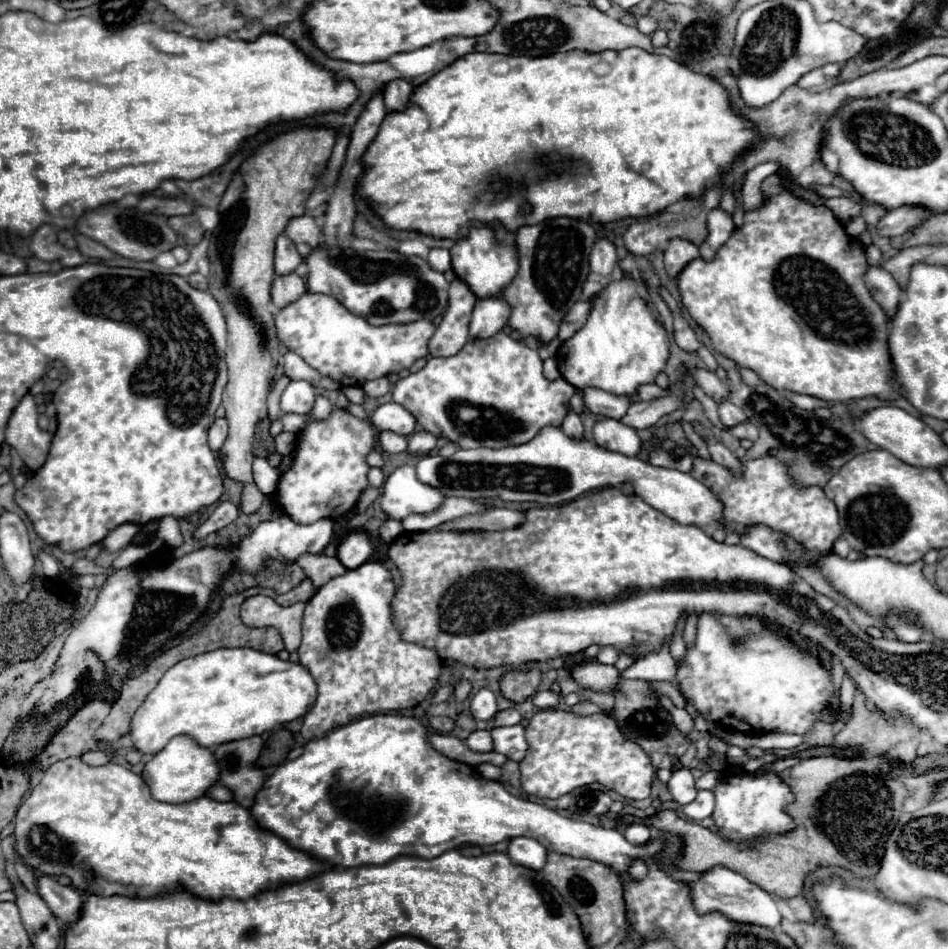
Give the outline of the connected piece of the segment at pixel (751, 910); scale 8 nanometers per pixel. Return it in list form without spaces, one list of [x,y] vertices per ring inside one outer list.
[[[715,865],[715,867],[703,871],[697,881],[689,881],[687,887],[689,887],[691,903],[699,915],[721,913],[735,923],[761,925],[761,927],[769,927],[769,929],[775,929],[781,923],[781,911],[779,911],[777,899],[773,895],[769,895],[767,891],[763,891],[759,885],[747,881],[743,875],[739,875],[727,867]]]

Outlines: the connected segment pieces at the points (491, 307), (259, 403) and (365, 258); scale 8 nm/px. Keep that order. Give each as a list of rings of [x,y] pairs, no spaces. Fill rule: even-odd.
[[[485,297],[477,299],[471,315],[469,333],[477,339],[487,339],[507,327],[511,315],[509,303],[505,303],[501,297]]]
[[[301,127],[279,135],[259,147],[255,155],[237,169],[217,207],[221,221],[209,241],[209,293],[217,299],[227,321],[225,361],[229,381],[221,405],[225,407],[229,435],[219,449],[219,457],[225,475],[233,481],[251,479],[255,425],[267,413],[267,395],[279,361],[279,341],[269,295],[271,279],[275,277],[275,237],[285,231],[287,219],[305,213],[305,203],[327,167],[333,145],[335,131],[331,129]]]
[[[319,245],[305,257],[305,265],[309,269],[305,281],[307,281],[307,289],[311,293],[325,293],[325,295],[339,299],[339,303],[345,303],[345,307],[351,313],[367,319],[371,325],[411,323],[411,321],[423,319],[423,317],[433,321],[437,315],[441,315],[447,309],[449,283],[447,283],[443,273],[433,271],[429,267],[429,263],[421,257],[407,257],[407,255],[401,255],[397,251],[389,251],[389,249],[375,249],[373,251],[373,249],[351,249],[351,247],[341,249],[341,247]]]

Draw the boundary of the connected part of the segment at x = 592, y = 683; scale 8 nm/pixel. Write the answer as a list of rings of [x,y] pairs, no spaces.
[[[587,659],[571,665],[571,677],[583,689],[609,691],[619,683],[619,671],[613,665],[603,665],[597,659]]]

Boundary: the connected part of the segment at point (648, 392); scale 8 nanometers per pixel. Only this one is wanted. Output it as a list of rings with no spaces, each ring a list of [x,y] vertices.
[[[647,383],[647,385],[641,385],[637,389],[637,399],[639,401],[651,401],[651,399],[657,399],[659,395],[663,395],[663,389],[657,387],[655,383]]]

